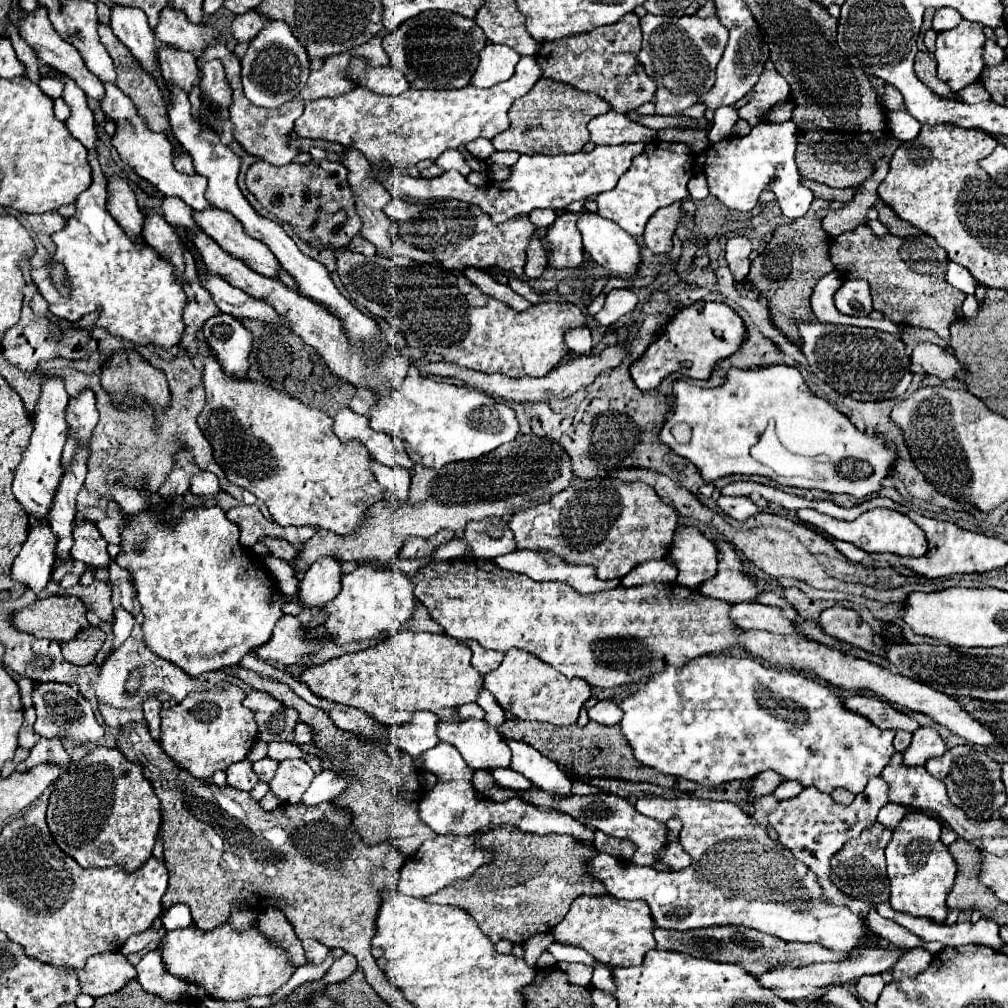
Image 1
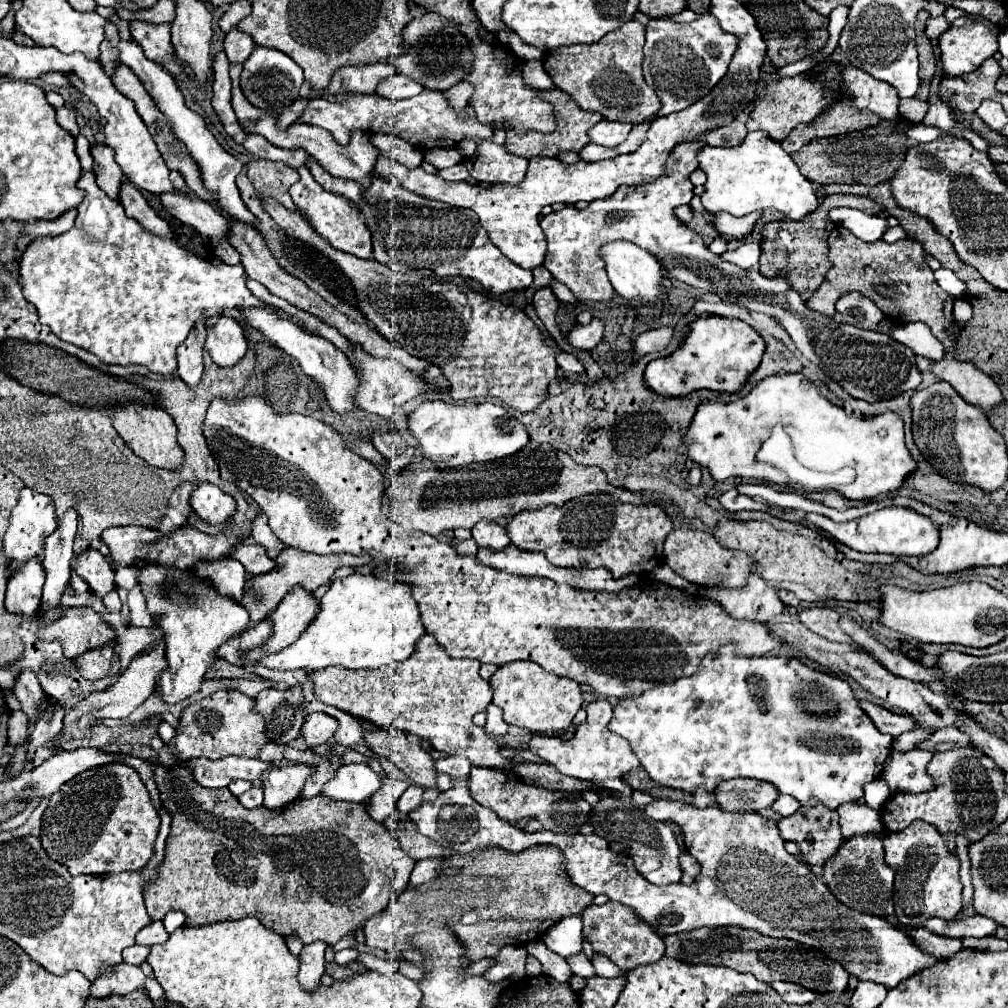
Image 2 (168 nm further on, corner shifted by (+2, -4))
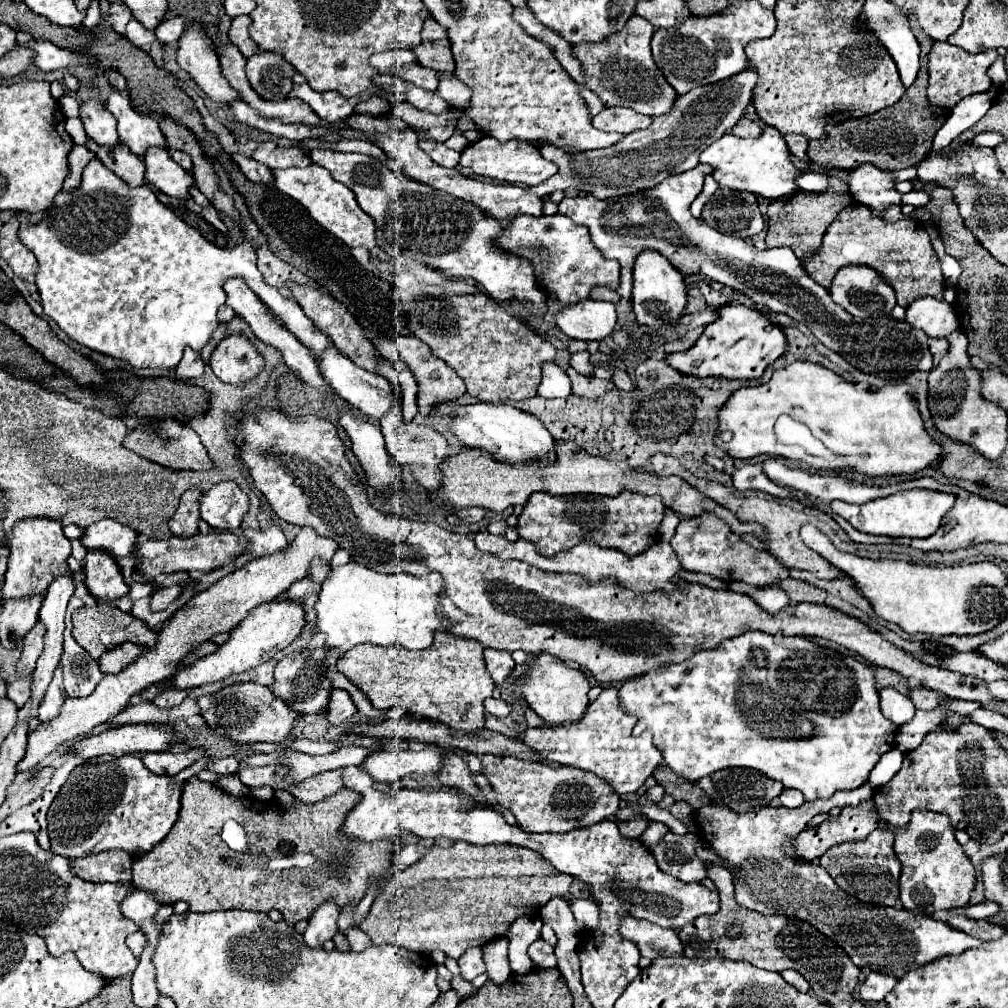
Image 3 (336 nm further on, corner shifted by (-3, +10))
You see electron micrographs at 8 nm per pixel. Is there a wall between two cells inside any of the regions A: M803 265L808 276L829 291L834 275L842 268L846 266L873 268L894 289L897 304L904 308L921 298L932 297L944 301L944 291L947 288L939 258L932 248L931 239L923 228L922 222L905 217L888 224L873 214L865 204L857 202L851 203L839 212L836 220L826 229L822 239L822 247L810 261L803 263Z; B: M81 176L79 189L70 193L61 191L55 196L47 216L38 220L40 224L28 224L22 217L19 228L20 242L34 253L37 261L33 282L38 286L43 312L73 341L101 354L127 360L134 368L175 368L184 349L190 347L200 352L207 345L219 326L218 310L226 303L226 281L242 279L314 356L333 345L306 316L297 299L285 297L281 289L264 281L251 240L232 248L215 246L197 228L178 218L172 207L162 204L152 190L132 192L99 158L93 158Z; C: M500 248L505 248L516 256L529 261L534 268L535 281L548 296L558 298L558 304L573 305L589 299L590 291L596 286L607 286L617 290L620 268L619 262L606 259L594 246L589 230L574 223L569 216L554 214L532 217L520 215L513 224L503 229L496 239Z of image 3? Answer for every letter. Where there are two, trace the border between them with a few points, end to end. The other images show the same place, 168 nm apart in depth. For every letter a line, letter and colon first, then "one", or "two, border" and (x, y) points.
A: one
B: one
C: one

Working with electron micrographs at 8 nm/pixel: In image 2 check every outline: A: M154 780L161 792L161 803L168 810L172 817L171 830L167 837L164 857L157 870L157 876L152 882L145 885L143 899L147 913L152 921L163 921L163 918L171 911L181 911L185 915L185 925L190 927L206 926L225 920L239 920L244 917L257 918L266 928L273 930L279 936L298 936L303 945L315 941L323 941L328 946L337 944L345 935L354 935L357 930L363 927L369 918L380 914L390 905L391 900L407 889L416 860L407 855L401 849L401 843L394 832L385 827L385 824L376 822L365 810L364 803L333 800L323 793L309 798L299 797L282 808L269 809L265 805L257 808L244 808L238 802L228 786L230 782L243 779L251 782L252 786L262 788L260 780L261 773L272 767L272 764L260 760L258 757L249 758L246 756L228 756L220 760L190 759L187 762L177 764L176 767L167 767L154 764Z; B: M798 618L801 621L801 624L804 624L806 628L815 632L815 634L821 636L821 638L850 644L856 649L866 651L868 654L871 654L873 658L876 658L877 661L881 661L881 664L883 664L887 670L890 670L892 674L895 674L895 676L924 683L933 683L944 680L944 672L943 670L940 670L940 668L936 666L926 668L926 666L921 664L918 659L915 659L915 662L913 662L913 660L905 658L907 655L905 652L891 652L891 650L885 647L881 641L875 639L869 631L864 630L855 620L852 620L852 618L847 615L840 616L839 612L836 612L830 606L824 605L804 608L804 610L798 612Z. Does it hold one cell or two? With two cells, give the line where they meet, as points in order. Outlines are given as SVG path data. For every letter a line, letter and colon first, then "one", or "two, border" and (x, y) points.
A: two, border (178, 764), (186, 767), (200, 785), (210, 788), (227, 787)
B: two, border (840, 616), (838, 620), (839, 627), (864, 649)

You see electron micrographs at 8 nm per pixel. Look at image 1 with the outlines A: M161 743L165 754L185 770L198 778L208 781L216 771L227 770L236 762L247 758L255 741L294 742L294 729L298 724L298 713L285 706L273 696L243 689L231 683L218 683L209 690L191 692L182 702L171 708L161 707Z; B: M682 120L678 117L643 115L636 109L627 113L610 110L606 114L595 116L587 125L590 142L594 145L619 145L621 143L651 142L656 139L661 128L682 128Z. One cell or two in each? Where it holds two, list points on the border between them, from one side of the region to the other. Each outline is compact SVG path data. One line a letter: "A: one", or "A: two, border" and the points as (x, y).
A: two, border (246, 692), (242, 703), (253, 715), (258, 738)
B: two, border (625, 115), (641, 124), (656, 131)

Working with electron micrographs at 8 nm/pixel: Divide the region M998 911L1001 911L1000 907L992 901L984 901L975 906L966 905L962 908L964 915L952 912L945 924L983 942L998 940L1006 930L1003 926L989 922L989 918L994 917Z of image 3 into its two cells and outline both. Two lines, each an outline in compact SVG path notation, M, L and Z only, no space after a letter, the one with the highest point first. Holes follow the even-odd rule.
M984 901L980 904L966 905L962 908L963 916L971 918L971 920L982 921L994 917L998 911L1001 911L996 902Z
M954 912L945 924L983 942L998 940L1006 932L1003 926L991 923L989 919L975 921Z

